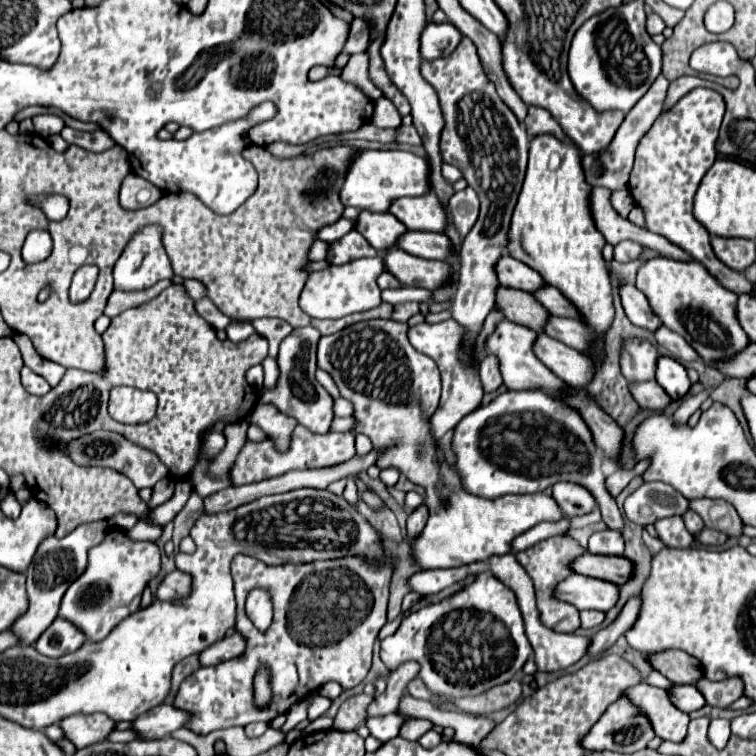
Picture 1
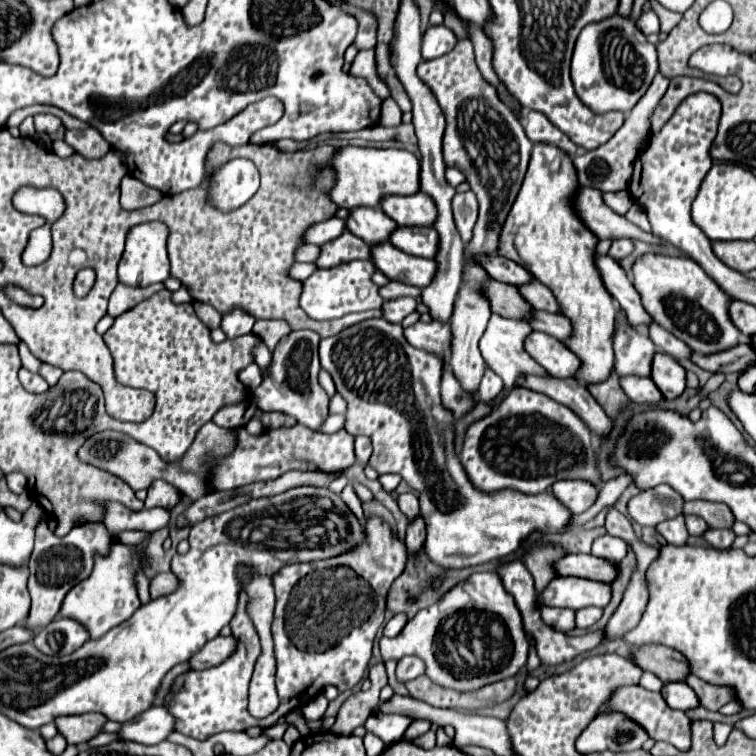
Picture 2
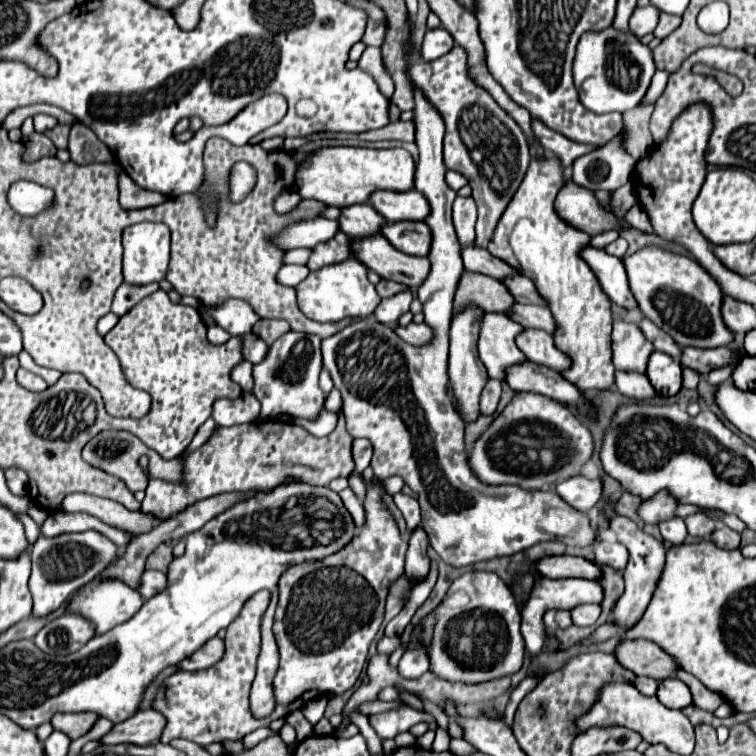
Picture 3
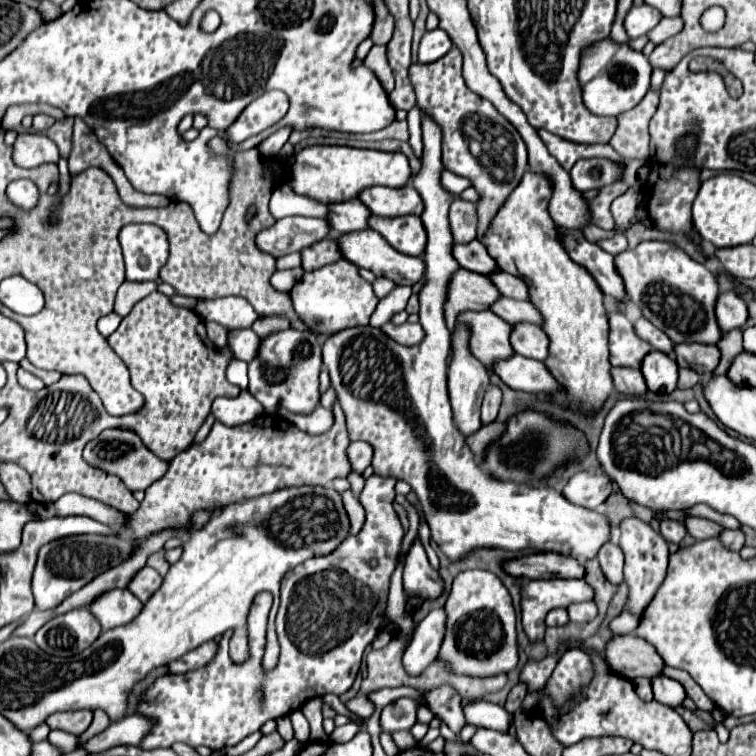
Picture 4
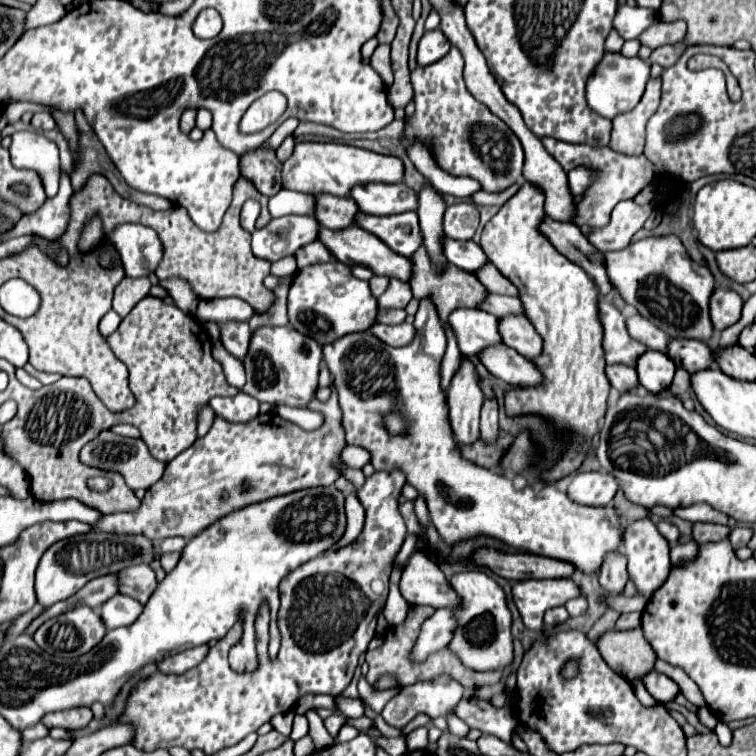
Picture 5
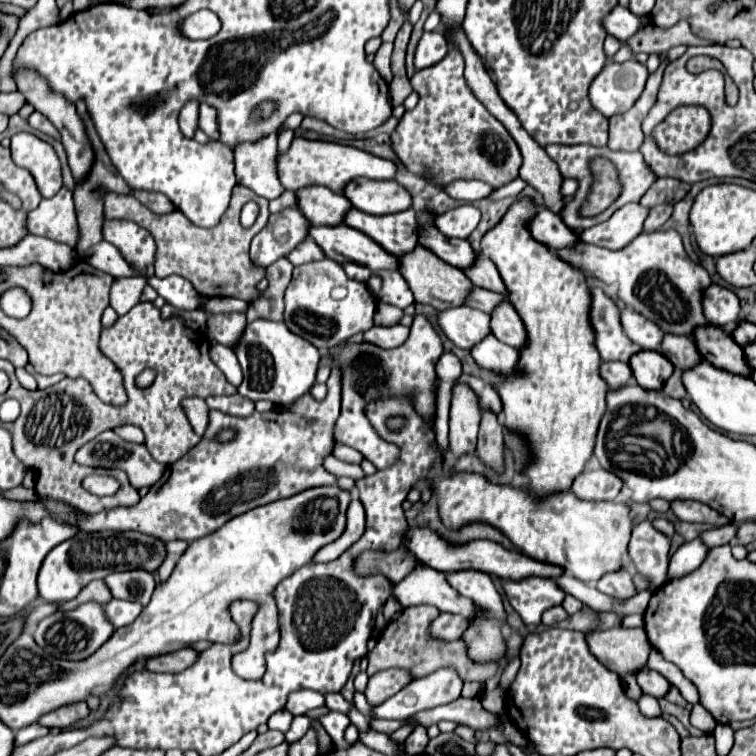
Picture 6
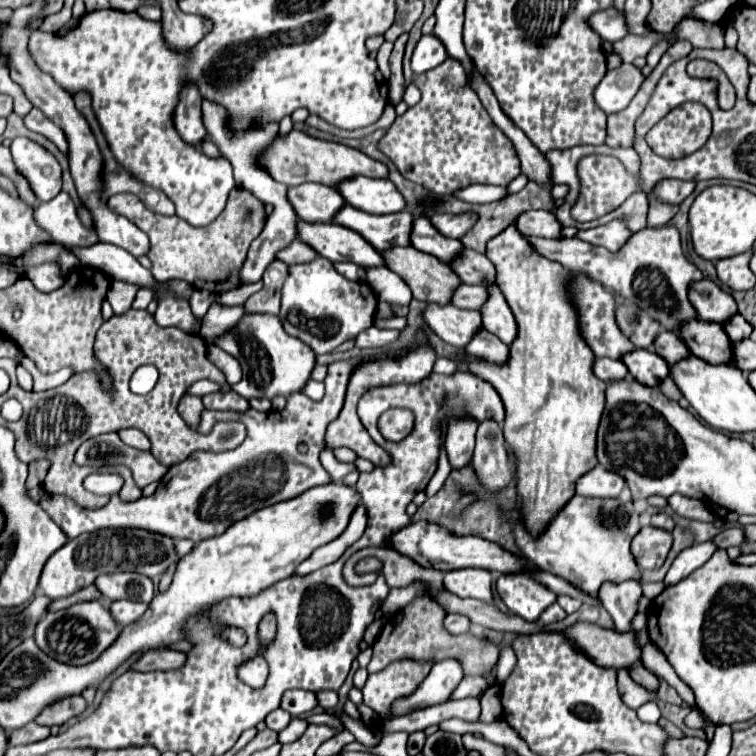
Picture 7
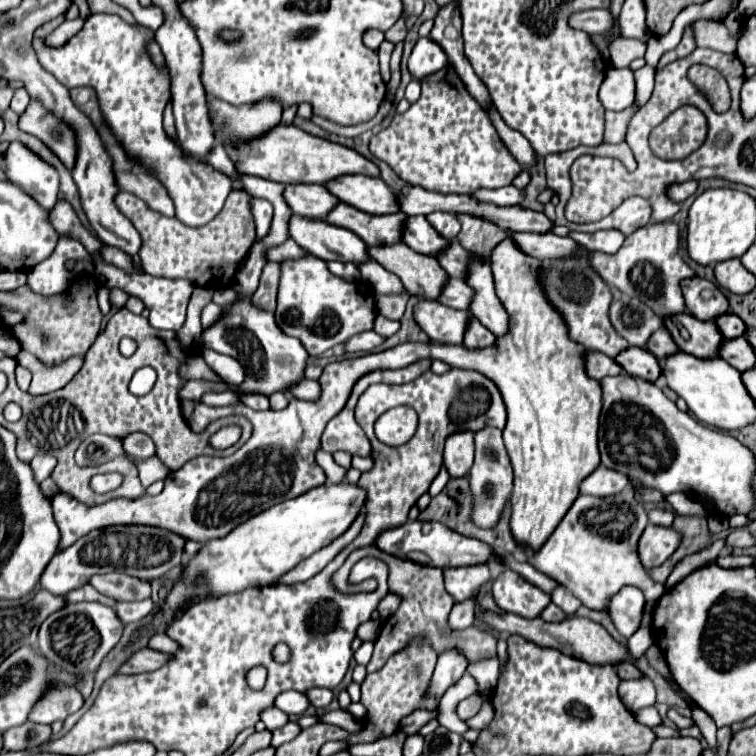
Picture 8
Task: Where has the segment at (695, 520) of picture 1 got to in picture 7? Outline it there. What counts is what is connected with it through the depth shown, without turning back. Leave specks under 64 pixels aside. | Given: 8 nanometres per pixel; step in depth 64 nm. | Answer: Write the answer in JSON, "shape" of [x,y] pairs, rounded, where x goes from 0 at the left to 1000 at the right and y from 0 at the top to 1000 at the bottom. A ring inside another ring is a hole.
{"shape":[[[968,696],[968,698],[958,698],[952,706],[947,706],[942,712],[942,717],[950,725],[966,725],[966,722],[976,722],[984,717],[984,704],[981,696]]]}

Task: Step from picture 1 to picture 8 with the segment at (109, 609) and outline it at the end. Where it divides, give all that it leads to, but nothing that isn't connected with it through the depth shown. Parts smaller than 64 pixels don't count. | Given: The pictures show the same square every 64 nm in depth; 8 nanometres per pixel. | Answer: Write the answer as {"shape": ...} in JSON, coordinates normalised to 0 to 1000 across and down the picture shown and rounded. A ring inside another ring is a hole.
{"shape":[[[198,791],[188,794],[188,796],[156,796],[151,802],[161,825],[175,825],[175,823],[190,820],[201,810],[201,804],[204,804],[204,799]]]}

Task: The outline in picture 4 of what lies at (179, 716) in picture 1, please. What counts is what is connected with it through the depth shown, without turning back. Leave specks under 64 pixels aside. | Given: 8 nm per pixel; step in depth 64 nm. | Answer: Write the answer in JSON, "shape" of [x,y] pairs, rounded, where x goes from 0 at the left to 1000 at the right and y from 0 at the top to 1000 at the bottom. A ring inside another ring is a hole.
{"shape":[[[188,944],[167,947],[159,955],[148,955],[135,971],[119,976],[111,984],[111,989],[116,992],[116,997],[124,997],[124,995],[135,995],[135,992],[161,987],[161,984],[183,987],[190,979],[190,974],[201,966],[204,958],[206,958],[204,950],[188,947]]]}

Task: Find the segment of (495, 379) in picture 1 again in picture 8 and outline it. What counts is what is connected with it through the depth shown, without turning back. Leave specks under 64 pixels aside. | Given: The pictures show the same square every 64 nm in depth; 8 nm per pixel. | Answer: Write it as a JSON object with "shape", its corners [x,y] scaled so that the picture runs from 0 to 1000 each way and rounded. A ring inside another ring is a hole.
{"shape":[[[651,563],[638,566],[635,571],[630,571],[627,582],[630,582],[630,606],[627,606],[627,616],[622,619],[622,648],[627,653],[624,688],[635,698],[651,698],[659,690],[669,661],[677,653],[677,635],[680,635],[677,616],[664,585],[664,569]]]}

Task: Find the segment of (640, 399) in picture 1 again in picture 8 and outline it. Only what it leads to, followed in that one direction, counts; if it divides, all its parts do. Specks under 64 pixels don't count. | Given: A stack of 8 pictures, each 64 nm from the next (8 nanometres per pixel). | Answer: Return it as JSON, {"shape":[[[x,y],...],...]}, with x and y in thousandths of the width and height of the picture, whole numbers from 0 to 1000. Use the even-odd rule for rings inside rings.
{"shape":[[[778,466],[775,468],[775,492],[786,503],[796,503],[802,497],[817,497],[825,489],[820,489],[820,481],[815,481],[815,476],[810,476],[794,466]]]}

